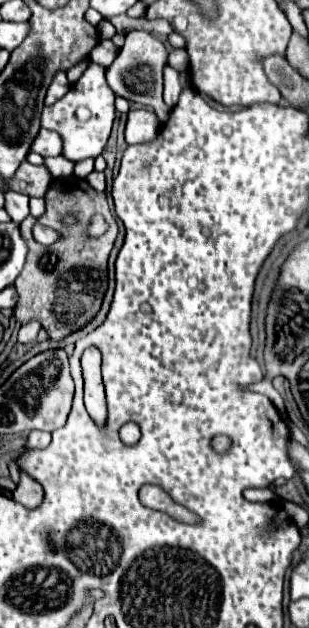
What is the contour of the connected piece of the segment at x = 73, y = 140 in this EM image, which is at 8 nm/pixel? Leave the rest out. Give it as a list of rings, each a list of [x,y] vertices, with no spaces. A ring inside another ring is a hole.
[[[92,63],[86,67],[82,77],[70,91],[50,107],[42,111],[42,127],[56,131],[62,137],[62,155],[70,161],[82,161],[86,157],[98,157],[106,147],[106,141],[114,123],[114,93],[104,79],[104,67]]]

